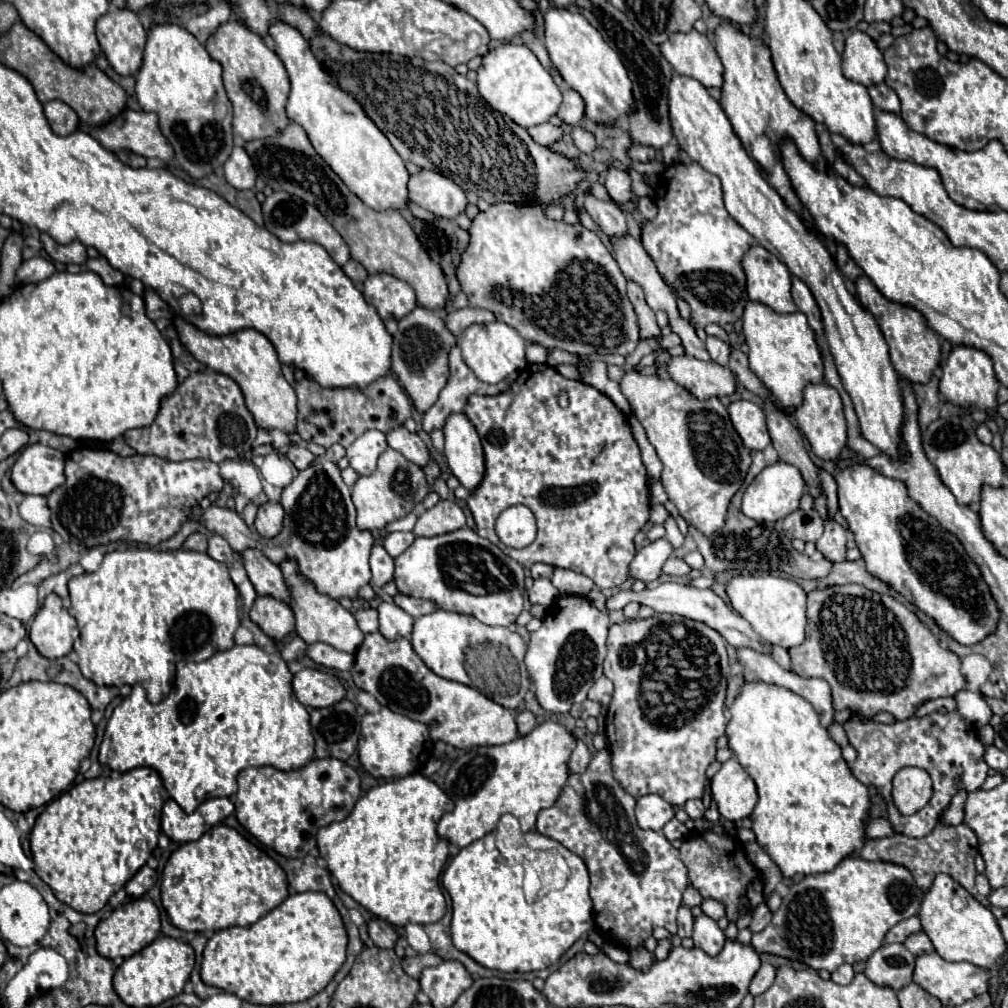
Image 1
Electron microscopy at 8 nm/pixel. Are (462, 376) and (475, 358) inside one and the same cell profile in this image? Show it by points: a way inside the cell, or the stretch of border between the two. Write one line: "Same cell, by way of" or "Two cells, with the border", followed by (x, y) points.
Two cells, with the border (457, 344), (461, 349), (461, 356), (466, 365), (484, 383), (500, 383), (500, 381), (503, 381), (511, 374), (518, 373)

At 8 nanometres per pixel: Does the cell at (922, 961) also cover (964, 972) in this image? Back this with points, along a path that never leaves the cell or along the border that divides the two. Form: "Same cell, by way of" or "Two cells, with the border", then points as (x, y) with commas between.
Same cell, by way of (941, 975)

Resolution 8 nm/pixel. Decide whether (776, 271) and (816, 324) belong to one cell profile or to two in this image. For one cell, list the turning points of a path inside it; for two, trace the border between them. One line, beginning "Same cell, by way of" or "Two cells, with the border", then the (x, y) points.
Two cells, with the border (793, 277), (792, 295), (794, 303), (797, 305), (797, 310)

